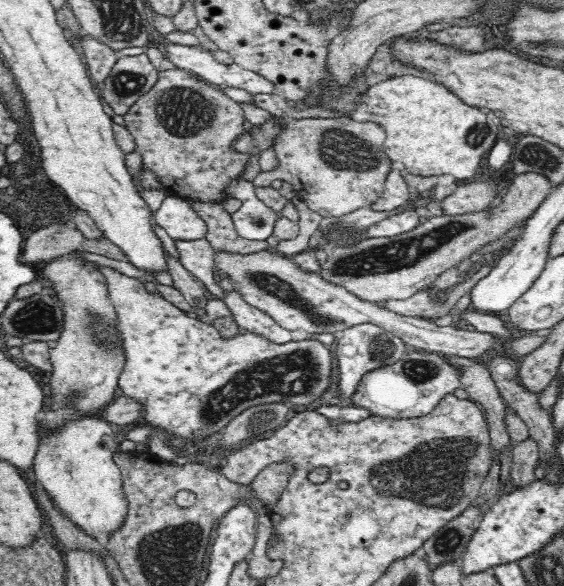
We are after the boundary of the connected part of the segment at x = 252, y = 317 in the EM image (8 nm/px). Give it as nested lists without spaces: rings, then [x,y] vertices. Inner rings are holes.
[[[236,291],[225,294],[233,319],[243,330],[259,333],[272,342],[283,344],[293,341],[289,330],[281,328],[268,314],[243,302]]]

